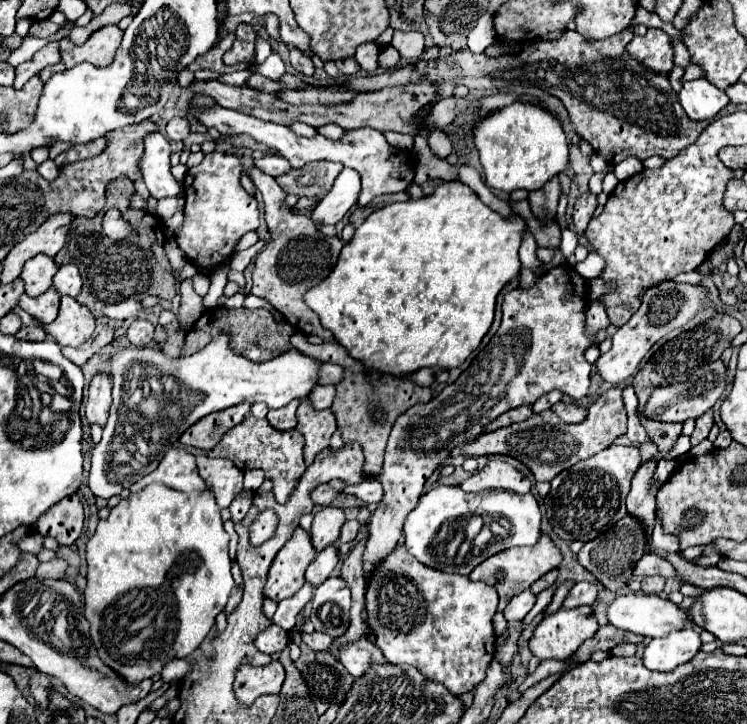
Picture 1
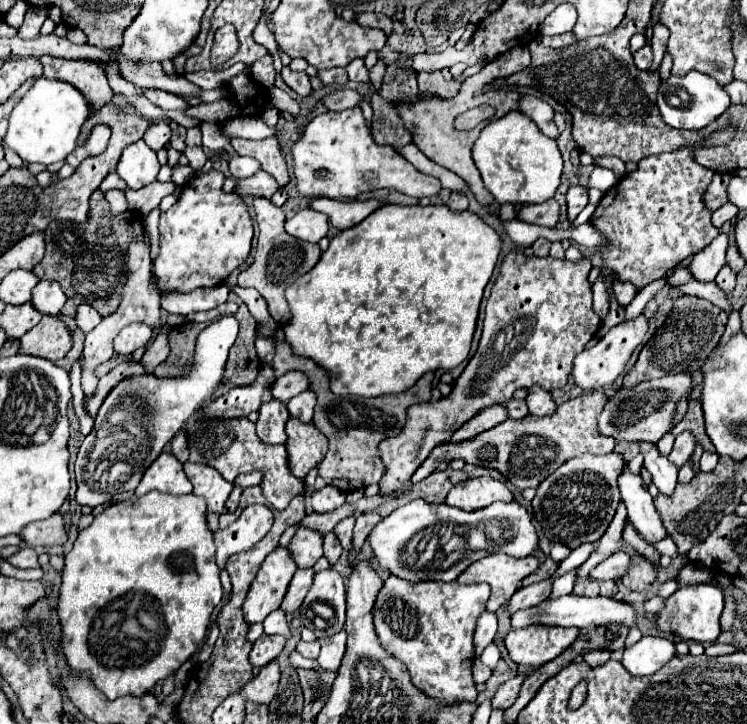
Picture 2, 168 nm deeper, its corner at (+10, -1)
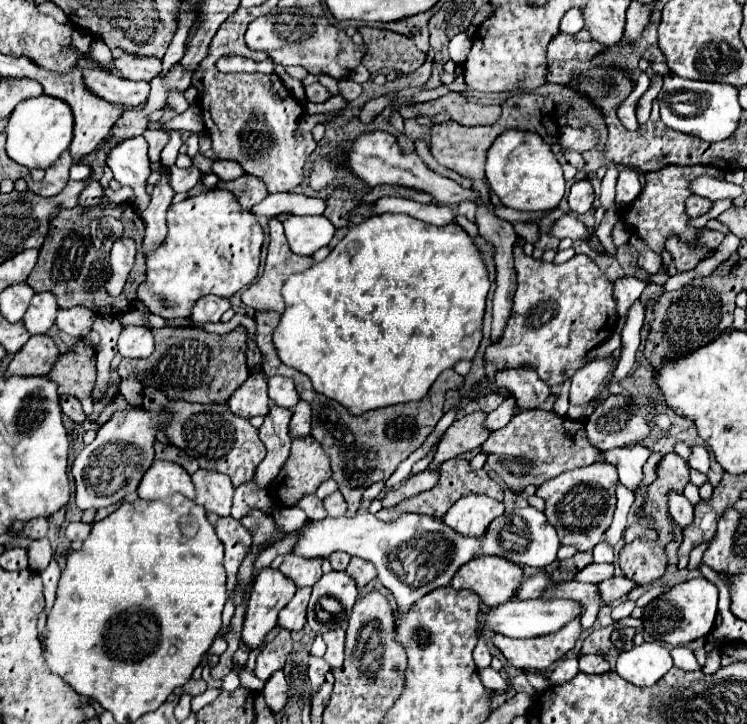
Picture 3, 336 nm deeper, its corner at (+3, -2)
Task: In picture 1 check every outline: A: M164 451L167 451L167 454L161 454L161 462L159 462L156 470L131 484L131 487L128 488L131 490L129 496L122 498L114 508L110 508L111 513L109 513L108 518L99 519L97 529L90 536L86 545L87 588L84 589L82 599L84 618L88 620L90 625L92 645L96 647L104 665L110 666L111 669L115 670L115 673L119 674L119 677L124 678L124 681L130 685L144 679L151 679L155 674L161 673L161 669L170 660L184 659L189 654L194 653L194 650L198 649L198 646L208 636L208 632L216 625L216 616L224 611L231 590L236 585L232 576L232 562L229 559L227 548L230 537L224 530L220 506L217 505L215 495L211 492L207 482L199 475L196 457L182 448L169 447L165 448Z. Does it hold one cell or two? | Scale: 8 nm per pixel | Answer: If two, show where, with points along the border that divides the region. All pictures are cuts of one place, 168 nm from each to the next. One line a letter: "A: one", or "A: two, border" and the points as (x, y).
A: two, border (208, 488), (183, 491), (168, 487), (159, 482), (151, 482), (140, 490), (131, 493)

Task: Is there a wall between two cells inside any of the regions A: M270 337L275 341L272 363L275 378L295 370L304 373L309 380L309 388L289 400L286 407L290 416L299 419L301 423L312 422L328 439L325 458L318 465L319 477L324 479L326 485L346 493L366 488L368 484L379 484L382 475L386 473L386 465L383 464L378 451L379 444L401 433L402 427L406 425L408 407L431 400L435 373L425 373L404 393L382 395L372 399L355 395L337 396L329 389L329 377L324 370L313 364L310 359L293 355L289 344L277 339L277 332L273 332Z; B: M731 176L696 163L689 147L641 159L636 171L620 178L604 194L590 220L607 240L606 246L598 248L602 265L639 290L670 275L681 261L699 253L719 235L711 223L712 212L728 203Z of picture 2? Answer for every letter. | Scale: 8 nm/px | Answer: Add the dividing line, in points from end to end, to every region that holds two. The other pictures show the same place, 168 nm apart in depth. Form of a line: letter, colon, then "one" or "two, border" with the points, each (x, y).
A: two, border (308, 389), (312, 390), (316, 396), (312, 421)
B: two, border (714, 172), (703, 193), (703, 203), (711, 212)

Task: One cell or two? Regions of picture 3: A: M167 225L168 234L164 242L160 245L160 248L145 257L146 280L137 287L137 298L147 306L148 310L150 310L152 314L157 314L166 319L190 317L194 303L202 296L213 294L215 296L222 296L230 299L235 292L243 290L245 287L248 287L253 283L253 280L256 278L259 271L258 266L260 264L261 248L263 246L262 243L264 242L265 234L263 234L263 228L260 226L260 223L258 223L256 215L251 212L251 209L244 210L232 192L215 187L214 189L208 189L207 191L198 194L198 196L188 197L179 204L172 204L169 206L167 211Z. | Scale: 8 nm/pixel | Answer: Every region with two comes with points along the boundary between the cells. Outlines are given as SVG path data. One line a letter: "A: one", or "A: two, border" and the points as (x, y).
A: one

